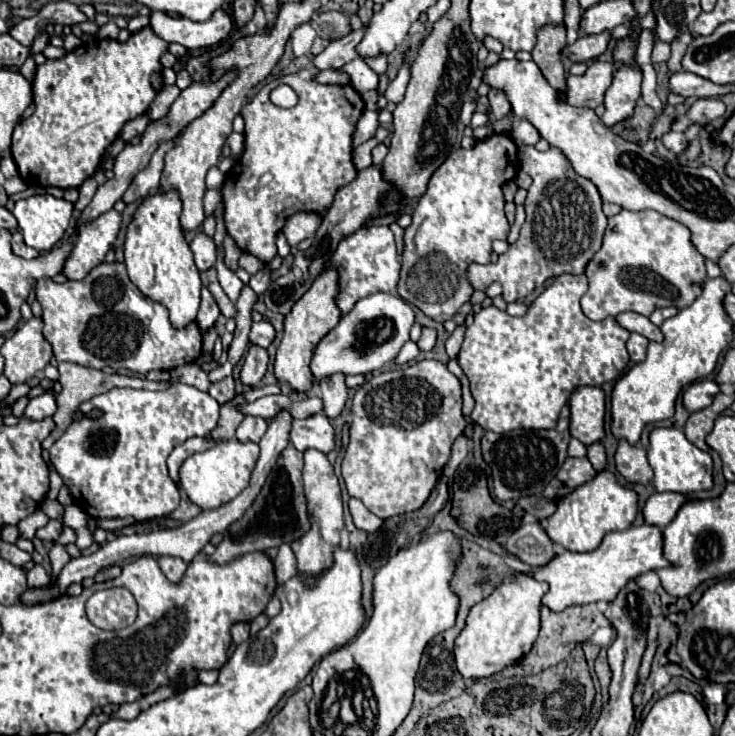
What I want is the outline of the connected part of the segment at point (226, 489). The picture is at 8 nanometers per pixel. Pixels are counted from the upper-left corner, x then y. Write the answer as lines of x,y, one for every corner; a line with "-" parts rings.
236,439
224,441
206,449
202,453
194,453
180,467
180,489
188,495
188,499
204,509
218,509
220,505
232,501
250,481
250,473
258,459
256,443
240,443

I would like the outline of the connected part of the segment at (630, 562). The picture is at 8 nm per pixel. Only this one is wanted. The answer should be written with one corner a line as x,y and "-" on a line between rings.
638,525
626,531
608,533
600,547
590,553
560,551
548,563
532,567
526,575
536,581
546,581
550,585
548,593
542,597
542,605
560,613
572,605
588,605
596,601
612,601
618,591
630,581
646,571
670,565
662,557
662,529
654,525

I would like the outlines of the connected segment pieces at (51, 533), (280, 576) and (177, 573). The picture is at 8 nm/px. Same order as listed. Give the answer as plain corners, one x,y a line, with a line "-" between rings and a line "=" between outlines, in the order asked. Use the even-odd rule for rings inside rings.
50,521
46,527
36,531
36,537
40,541
44,541
44,543
54,543
58,539
58,535
60,535
60,529
62,529
60,521
=
282,543
278,549
278,557
274,559
274,573
276,581
282,585
288,581
288,577
296,575
296,559
288,543
=
160,557
158,563
160,563
160,569
166,575
166,579
172,581
172,583
180,583
182,577
184,577
184,573
186,573
186,567
188,567
178,557

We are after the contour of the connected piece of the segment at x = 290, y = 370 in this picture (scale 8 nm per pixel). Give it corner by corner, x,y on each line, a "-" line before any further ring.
334,269
324,271
312,287
296,301
292,311
284,317
284,337
276,353
274,361
274,375
280,383
290,385
296,393
308,393
312,391
312,371
308,369
308,361
312,361
312,349
316,349
316,341
328,333
328,329
336,327
336,321
340,321
340,311
334,303
334,295
338,293
338,273

